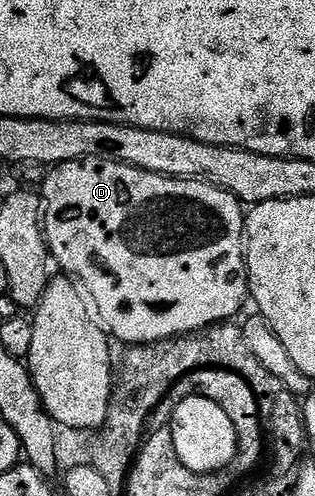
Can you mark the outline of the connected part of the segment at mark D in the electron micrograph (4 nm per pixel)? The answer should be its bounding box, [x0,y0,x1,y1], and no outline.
[40,158,248,346]

